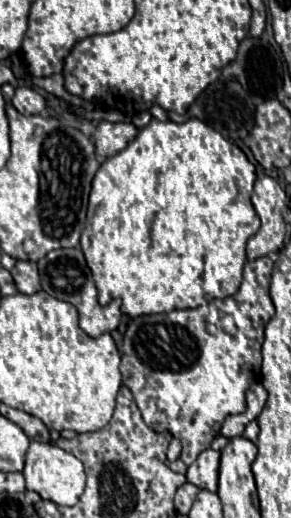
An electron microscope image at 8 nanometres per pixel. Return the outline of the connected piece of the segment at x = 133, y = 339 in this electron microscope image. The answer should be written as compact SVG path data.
M268 256L246 262L242 286L234 296L212 300L212 304L192 310L172 310L168 314L134 318L124 334L122 380L130 388L146 426L154 432L170 432L182 442L182 460L186 460L184 464L188 466L220 434L226 416L242 414L246 410L246 390L254 382L254 374L256 378L260 376L264 326L274 316L274 304L268 294L272 266L274 262Z

